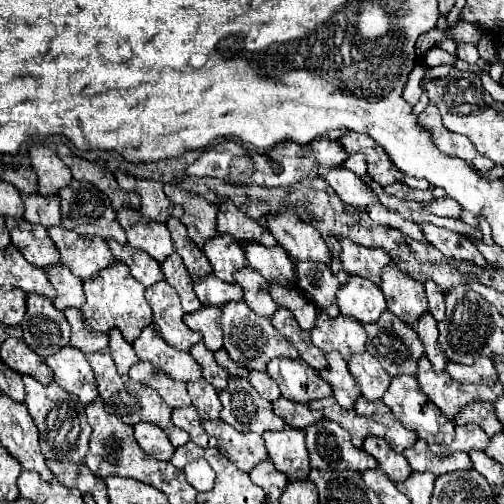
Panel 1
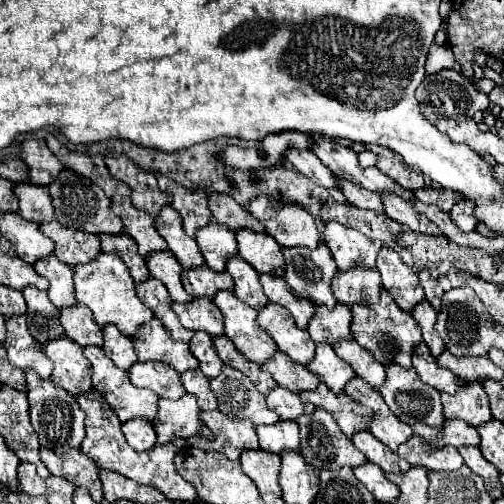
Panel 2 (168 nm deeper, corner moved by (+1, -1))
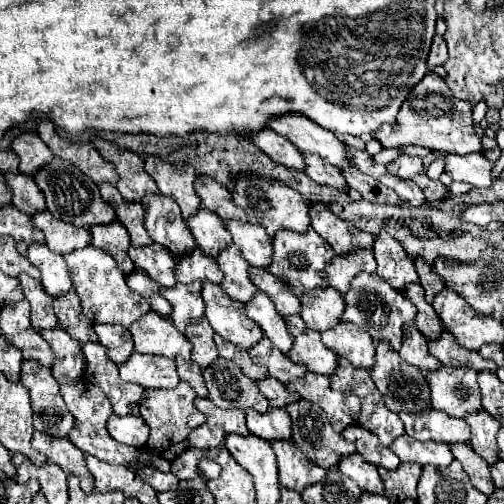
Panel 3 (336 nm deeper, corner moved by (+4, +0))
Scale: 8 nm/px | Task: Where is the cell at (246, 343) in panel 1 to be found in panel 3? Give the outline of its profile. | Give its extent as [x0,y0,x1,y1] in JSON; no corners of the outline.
[202,282,264,350]

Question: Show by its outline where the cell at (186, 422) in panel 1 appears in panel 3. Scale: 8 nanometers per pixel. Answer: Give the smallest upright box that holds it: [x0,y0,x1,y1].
[140,382,206,452]

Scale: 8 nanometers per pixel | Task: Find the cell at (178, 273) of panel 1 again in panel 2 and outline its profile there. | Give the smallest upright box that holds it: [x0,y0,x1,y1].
[147,251,193,303]

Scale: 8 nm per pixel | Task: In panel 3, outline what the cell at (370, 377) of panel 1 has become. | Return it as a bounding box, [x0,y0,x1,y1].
[322,322,376,370]

